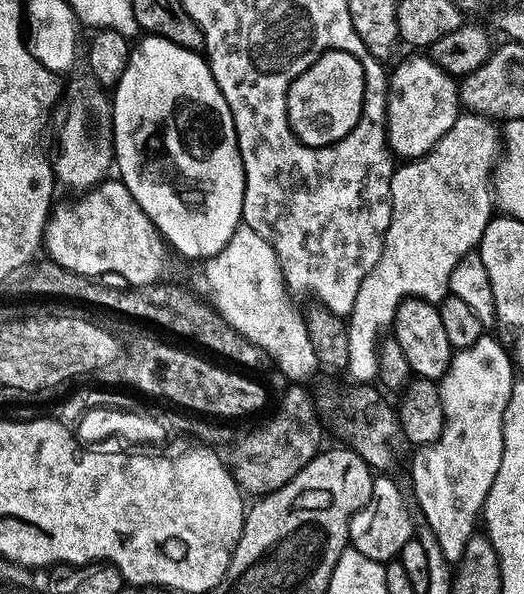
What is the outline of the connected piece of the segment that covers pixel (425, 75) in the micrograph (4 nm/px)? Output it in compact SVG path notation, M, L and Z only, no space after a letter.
M429 56L406 58L395 70L391 69L386 83L386 141L399 159L422 158L456 124L460 113L460 86L456 78L446 74Z

